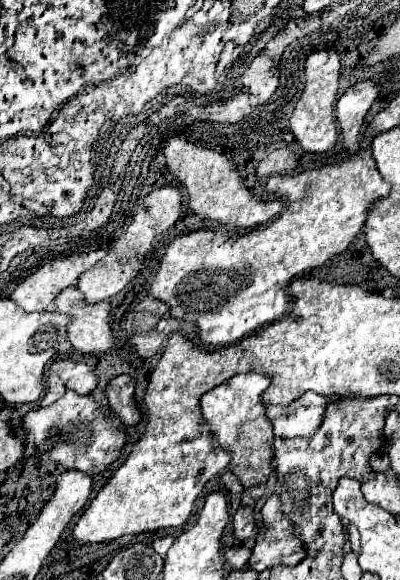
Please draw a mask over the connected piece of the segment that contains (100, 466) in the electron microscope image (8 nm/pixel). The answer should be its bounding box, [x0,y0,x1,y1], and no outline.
[24,390,128,474]

